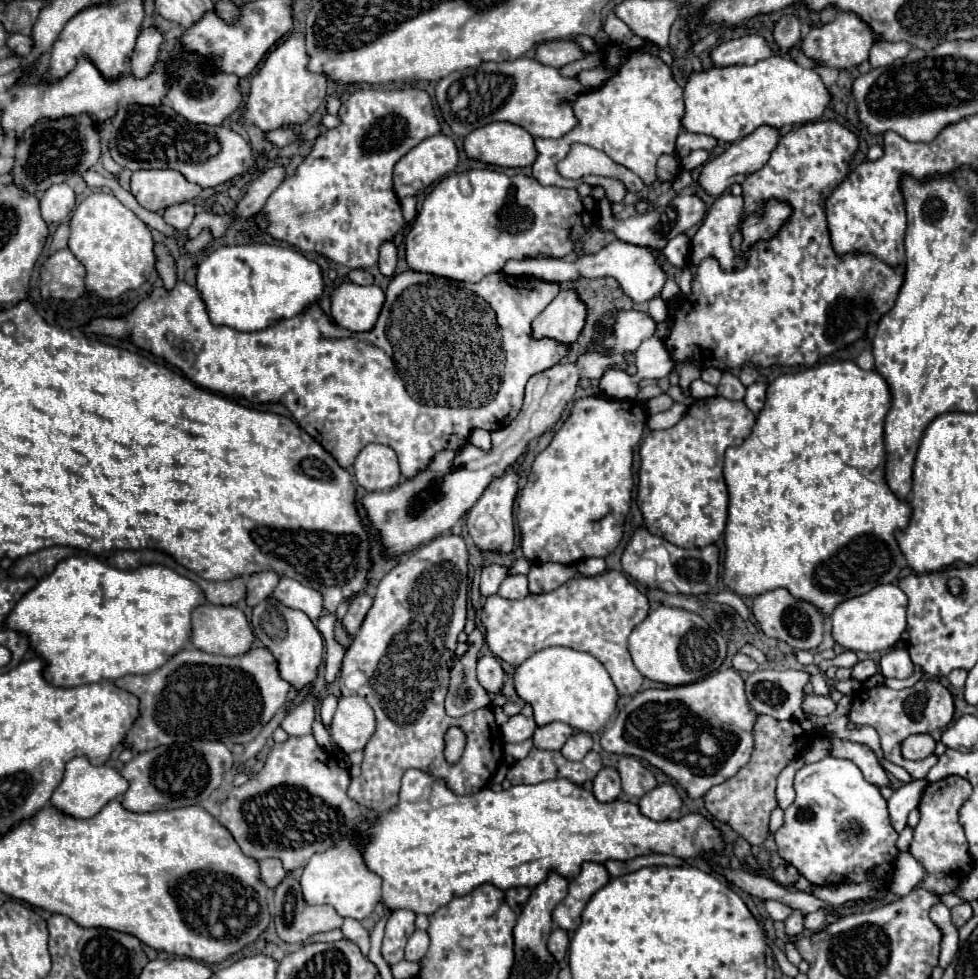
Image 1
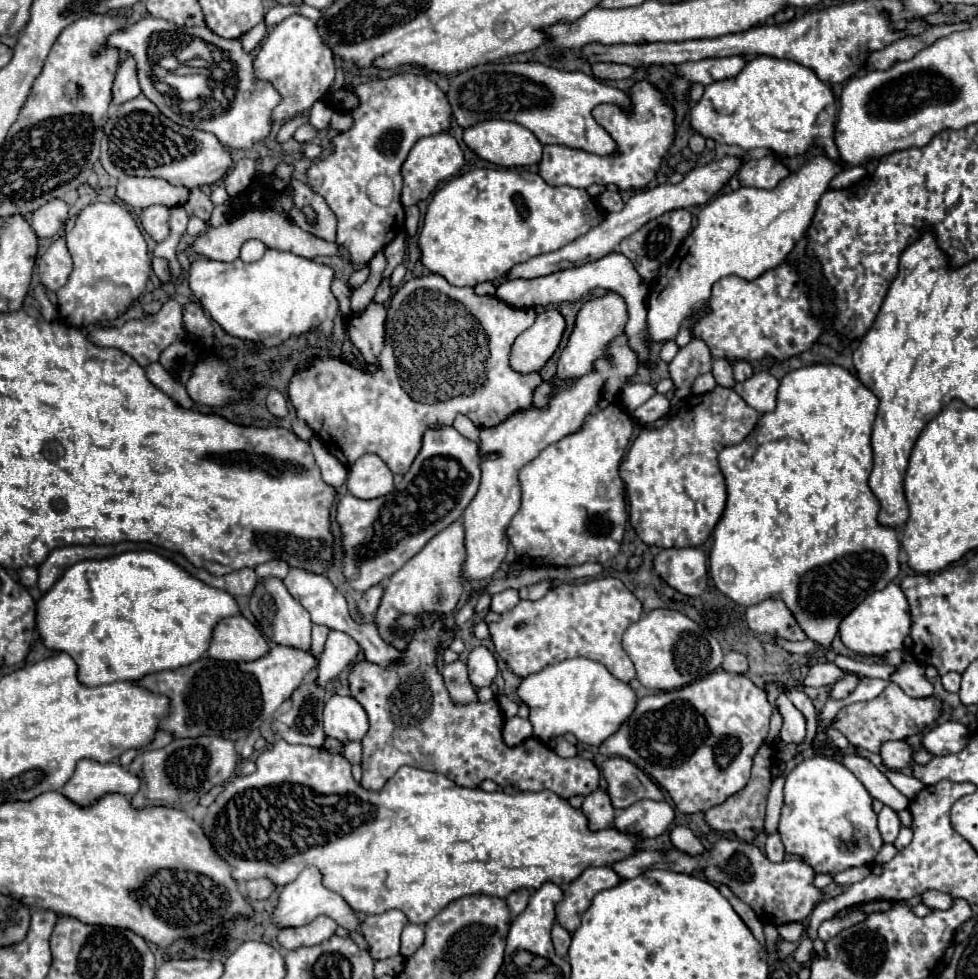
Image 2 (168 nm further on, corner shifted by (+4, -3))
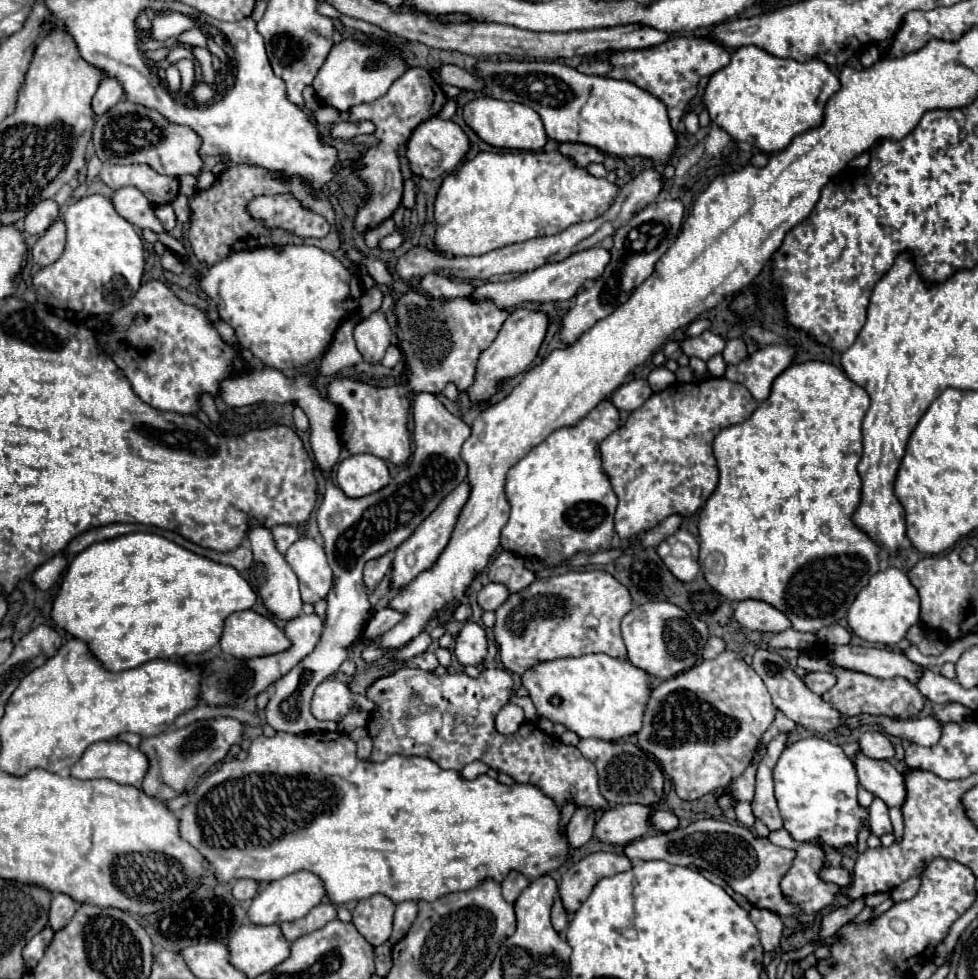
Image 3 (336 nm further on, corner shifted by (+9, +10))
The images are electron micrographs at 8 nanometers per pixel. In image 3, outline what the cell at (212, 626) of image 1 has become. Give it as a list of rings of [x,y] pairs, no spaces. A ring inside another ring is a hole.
[[[241,610],[225,620],[219,646],[235,658],[255,658],[289,648],[289,640],[273,620],[253,610]]]

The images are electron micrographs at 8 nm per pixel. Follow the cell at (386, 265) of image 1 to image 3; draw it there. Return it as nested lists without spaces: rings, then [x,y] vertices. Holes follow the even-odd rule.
[[[379,286],[367,290],[363,296],[361,296],[361,302],[359,302],[359,310],[361,310],[361,316],[369,316],[371,312],[379,310],[381,308],[381,302],[383,302],[383,292],[379,290]]]

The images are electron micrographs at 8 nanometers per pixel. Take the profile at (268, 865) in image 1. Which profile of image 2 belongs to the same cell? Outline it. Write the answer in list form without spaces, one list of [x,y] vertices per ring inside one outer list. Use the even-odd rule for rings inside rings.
[[[254,879],[254,881],[246,883],[246,893],[248,893],[250,901],[268,899],[272,891],[274,891],[274,885],[268,879]]]

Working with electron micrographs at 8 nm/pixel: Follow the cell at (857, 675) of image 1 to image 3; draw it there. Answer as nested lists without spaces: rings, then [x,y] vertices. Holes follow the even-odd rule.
[[[807,672],[807,676],[805,676],[805,686],[811,690],[811,692],[815,692],[815,694],[825,694],[827,690],[831,690],[833,686],[835,686],[835,682],[837,682],[837,676],[835,674],[831,674],[831,672]]]

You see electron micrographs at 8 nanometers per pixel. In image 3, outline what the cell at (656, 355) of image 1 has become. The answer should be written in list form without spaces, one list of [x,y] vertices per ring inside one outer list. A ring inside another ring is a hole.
[[[589,248],[577,254],[571,254],[569,258],[561,260],[561,262],[551,262],[545,266],[539,266],[533,272],[525,272],[519,278],[511,278],[505,282],[487,282],[479,288],[475,288],[475,292],[471,294],[475,300],[493,300],[497,306],[501,308],[513,308],[519,306],[521,302],[551,302],[551,300],[569,300],[577,294],[577,290],[583,286],[585,280],[589,278],[599,278],[605,270],[605,266],[609,264],[611,254],[601,248]]]

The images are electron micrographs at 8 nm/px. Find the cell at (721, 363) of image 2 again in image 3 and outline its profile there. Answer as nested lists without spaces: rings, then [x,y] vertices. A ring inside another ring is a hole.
[[[705,330],[705,332],[703,332],[701,336],[697,336],[697,338],[685,338],[685,340],[681,342],[681,348],[683,348],[683,352],[685,352],[687,356],[697,356],[697,358],[701,358],[703,362],[707,362],[709,358],[713,358],[713,356],[717,356],[717,354],[723,352],[725,340],[723,340],[721,336],[709,332],[709,330]]]

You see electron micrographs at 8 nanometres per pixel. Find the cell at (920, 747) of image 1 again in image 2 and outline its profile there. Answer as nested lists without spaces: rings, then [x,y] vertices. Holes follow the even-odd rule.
[[[886,741],[882,745],[882,749],[880,749],[880,757],[882,757],[882,763],[890,771],[900,771],[900,769],[904,769],[904,767],[910,765],[910,761],[912,761],[912,749],[904,741]]]

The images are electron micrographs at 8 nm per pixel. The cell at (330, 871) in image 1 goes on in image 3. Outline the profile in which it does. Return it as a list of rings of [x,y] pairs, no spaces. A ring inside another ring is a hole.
[[[307,870],[293,872],[281,880],[269,882],[255,898],[249,908],[249,918],[253,924],[281,924],[281,922],[291,922],[297,918],[303,918],[313,906],[321,904],[321,900],[327,896],[323,880]]]

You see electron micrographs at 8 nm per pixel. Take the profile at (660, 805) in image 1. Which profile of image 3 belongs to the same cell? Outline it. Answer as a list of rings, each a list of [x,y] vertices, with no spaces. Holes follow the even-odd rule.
[[[621,804],[605,810],[595,824],[595,836],[607,844],[625,846],[651,828],[653,808],[645,804]]]

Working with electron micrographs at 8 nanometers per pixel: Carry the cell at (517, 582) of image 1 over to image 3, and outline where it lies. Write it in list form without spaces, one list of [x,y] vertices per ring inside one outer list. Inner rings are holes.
[[[489,582],[479,590],[477,602],[483,610],[497,610],[509,596],[509,588],[497,582]]]

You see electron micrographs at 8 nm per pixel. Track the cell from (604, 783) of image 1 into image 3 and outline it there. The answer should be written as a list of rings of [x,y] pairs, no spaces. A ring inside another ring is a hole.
[[[579,806],[575,810],[575,814],[567,826],[567,838],[569,838],[571,848],[581,848],[583,844],[587,844],[591,840],[593,828],[595,828],[595,818],[597,818],[595,808]]]

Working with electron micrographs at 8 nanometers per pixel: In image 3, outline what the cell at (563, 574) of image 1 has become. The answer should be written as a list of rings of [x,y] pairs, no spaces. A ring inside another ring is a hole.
[[[501,550],[489,566],[489,578],[491,578],[491,582],[505,584],[509,588],[509,592],[519,592],[535,580],[535,574],[523,566],[521,556]]]

